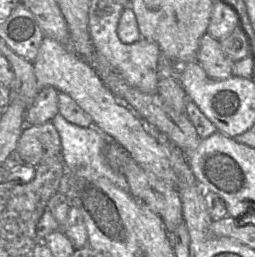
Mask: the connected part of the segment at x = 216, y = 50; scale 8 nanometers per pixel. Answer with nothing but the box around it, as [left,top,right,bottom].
[196,34,232,80]

